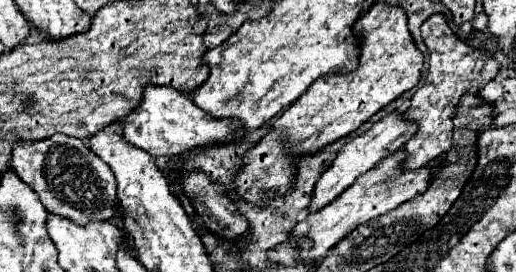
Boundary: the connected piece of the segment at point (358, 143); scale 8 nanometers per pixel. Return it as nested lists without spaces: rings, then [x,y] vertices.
[[[390,113],[386,115],[382,121],[374,123],[372,129],[368,129],[366,133],[354,137],[352,141],[348,141],[336,155],[336,159],[332,161],[332,165],[322,173],[322,177],[318,179],[316,187],[314,187],[314,193],[312,193],[312,199],[306,207],[306,213],[316,213],[320,211],[320,207],[326,207],[328,203],[332,203],[338,195],[342,195],[360,175],[368,173],[372,167],[376,167],[376,163],[380,163],[380,159],[396,153],[408,139],[410,135],[414,135],[416,127],[406,123],[402,119],[402,115],[396,115],[396,113]]]

